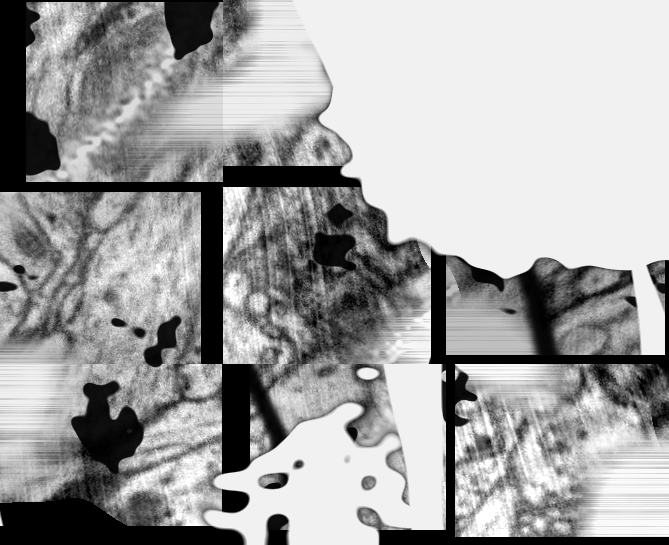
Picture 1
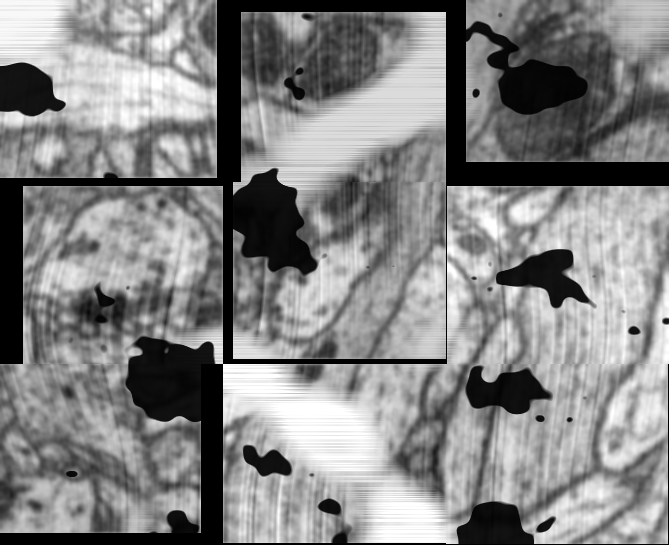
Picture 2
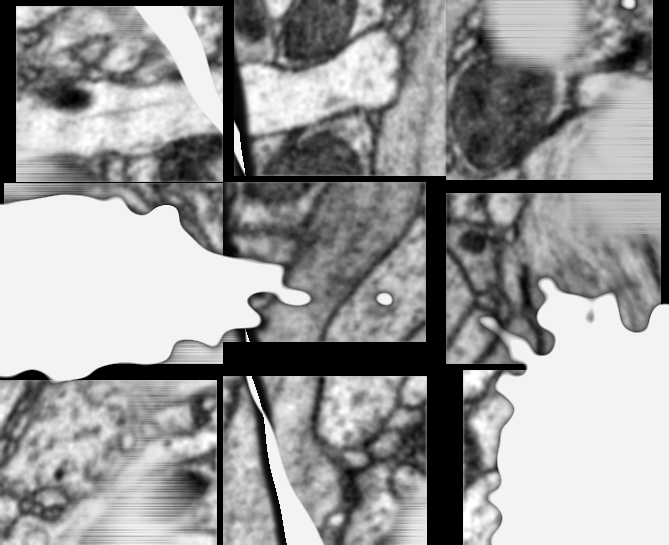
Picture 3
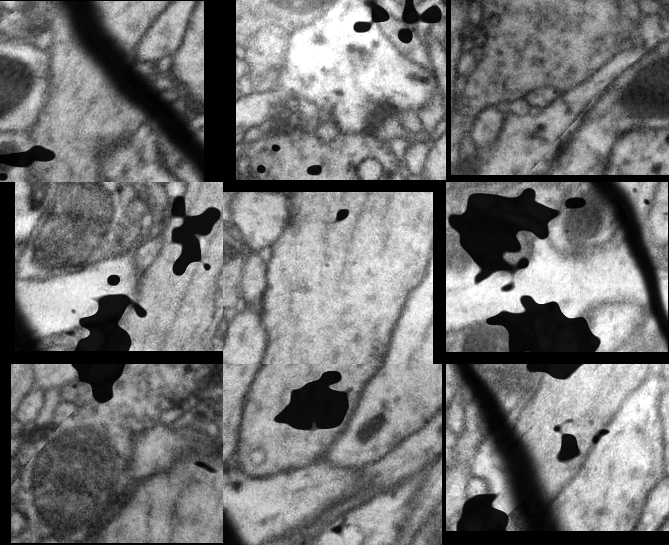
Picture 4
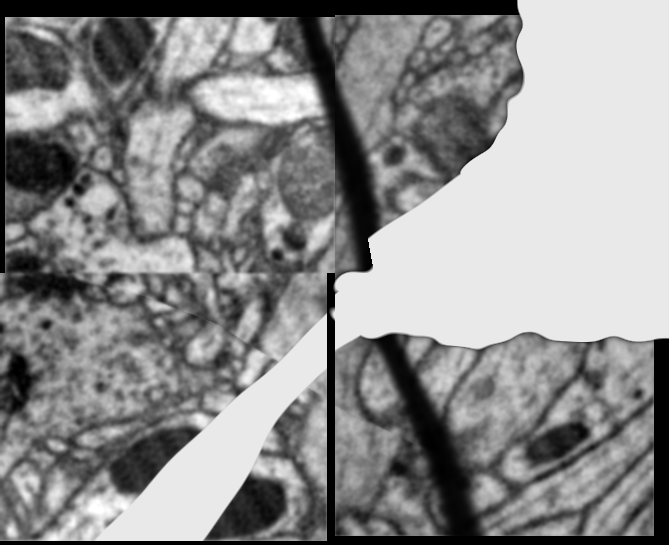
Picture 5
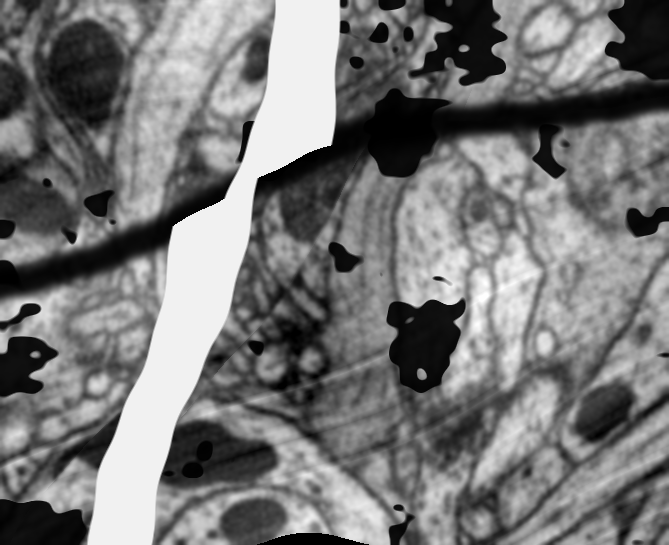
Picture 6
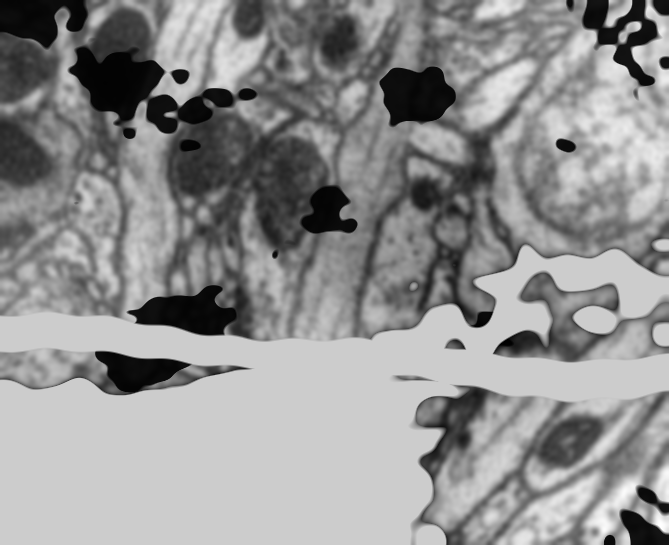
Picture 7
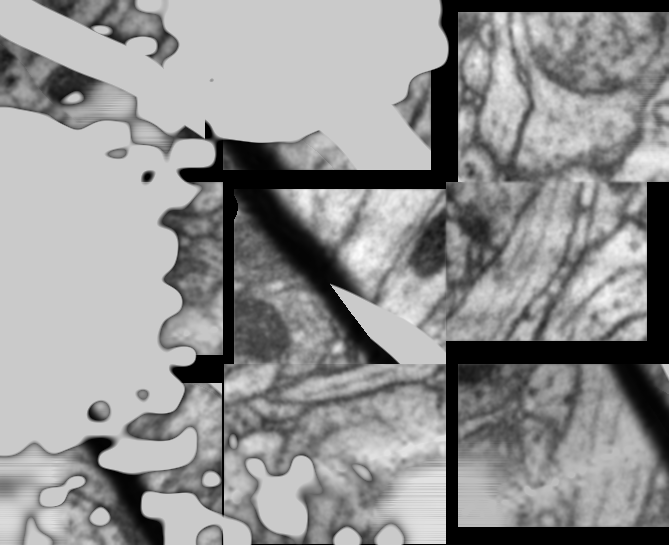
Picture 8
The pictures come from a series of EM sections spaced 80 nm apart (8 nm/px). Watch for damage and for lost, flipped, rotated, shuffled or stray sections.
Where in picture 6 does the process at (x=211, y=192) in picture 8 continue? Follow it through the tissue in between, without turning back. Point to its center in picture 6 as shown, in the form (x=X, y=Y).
(x=552, y=30)

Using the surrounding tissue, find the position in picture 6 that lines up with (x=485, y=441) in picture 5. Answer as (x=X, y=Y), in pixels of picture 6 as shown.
(x=556, y=403)

